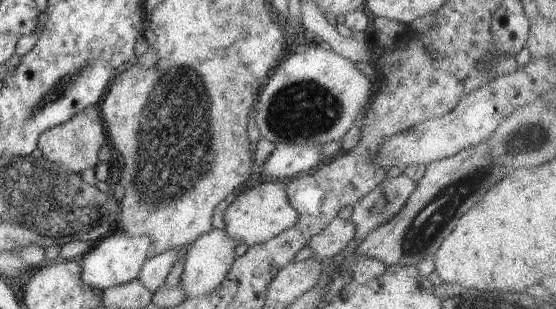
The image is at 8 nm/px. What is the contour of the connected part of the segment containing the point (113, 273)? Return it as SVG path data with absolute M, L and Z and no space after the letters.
M116 230L102 238L94 248L82 256L82 282L106 290L135 280L152 254L150 236L128 236L124 230Z

